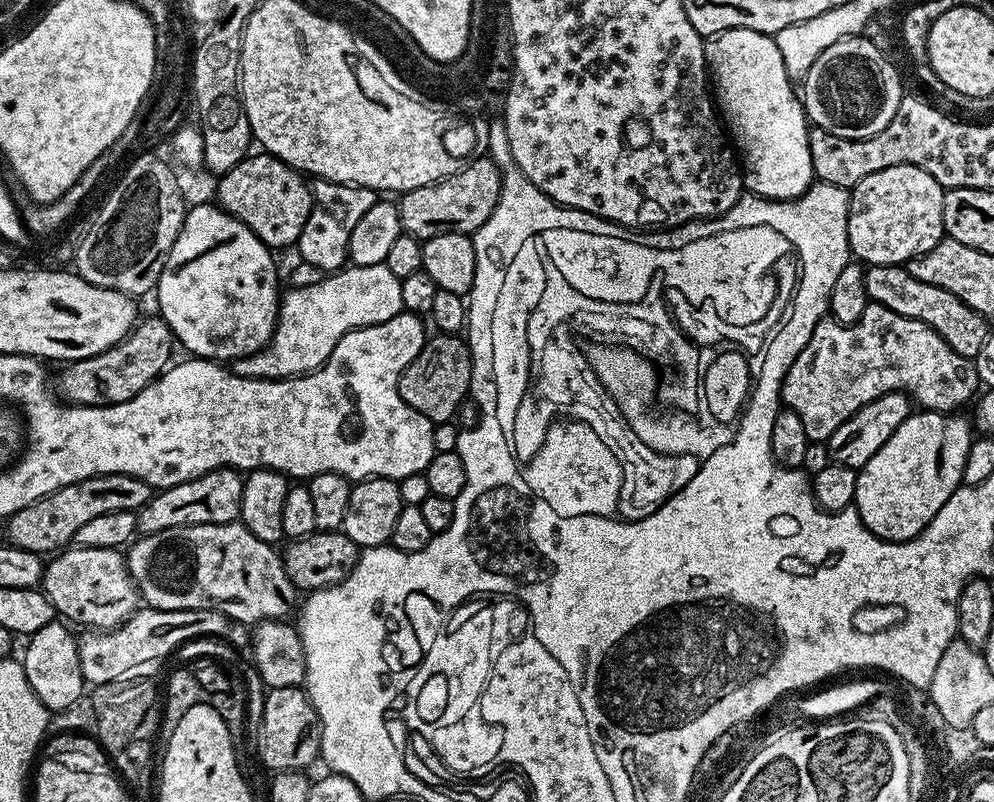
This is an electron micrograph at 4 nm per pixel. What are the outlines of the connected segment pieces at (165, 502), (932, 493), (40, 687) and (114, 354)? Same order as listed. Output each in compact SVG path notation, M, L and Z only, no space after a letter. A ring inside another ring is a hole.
M219 468L173 488L159 489L136 512L140 534L186 527L187 524L224 524L240 520L244 476L234 468Z
M913 411L890 434L882 450L857 471L854 507L874 535L893 542L913 540L946 506L964 479L966 454L974 439L973 425L968 424L960 414Z
M53 622L42 626L42 630L38 630L33 636L27 637L26 644L28 644L28 649L25 650L24 656L22 655L22 667L26 678L30 682L36 698L41 700L49 713L64 712L67 708L74 707L79 702L84 688L86 692L86 681L80 669L80 663L78 662L78 650L76 649L78 640L75 635L72 637L71 630L73 631L64 622Z
M153 314L139 321L132 331L110 346L110 350L102 350L102 354L94 354L90 358L73 360L65 363L60 377L55 377L54 388L61 401L82 406L102 406L117 404L134 398L147 384L151 384L165 368L169 367L172 356L174 337L172 331L159 315Z

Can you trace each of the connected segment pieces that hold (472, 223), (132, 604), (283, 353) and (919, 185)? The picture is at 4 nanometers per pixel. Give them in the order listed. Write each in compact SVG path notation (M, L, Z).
M495 159L472 160L461 172L450 174L436 184L418 186L399 197L400 227L423 242L438 234L474 234L494 214L502 183L502 168Z
M65 547L45 563L42 591L46 594L46 598L50 598L57 613L65 621L71 622L73 625L85 624L83 627L88 630L116 628L117 625L124 624L138 611L137 588L128 572L125 553L114 548Z
M385 264L361 268L345 266L338 272L324 274L313 285L289 287L287 291L280 297L276 329L267 346L252 356L235 361L234 370L239 376L283 380L315 372L328 361L334 346L338 346L347 332L390 322L390 318L404 311L400 280L390 274Z
M903 164L890 166L890 170L878 170L870 178L862 178L850 189L848 197L848 250L859 263L865 266L873 264L907 265L915 256L926 254L939 240L945 239L942 206L945 189L918 166Z

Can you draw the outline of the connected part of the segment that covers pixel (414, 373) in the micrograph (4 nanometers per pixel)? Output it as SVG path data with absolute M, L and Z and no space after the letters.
M432 334L425 339L422 350L414 362L406 366L406 370L400 375L398 390L400 397L418 414L425 416L427 420L432 421L433 425L440 426L444 424L460 408L460 403L470 396L472 387L472 351L468 349L467 339L460 334Z

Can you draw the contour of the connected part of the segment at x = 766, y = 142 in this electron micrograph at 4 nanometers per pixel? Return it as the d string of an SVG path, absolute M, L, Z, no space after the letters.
M745 28L717 32L704 45L704 63L714 89L719 115L742 157L745 189L751 195L762 196L766 200L797 200L814 183L808 145L810 121L804 114L797 89L796 92L792 89L795 87L793 81L788 79L786 66L782 66L782 54L778 54L775 39L769 33Z

